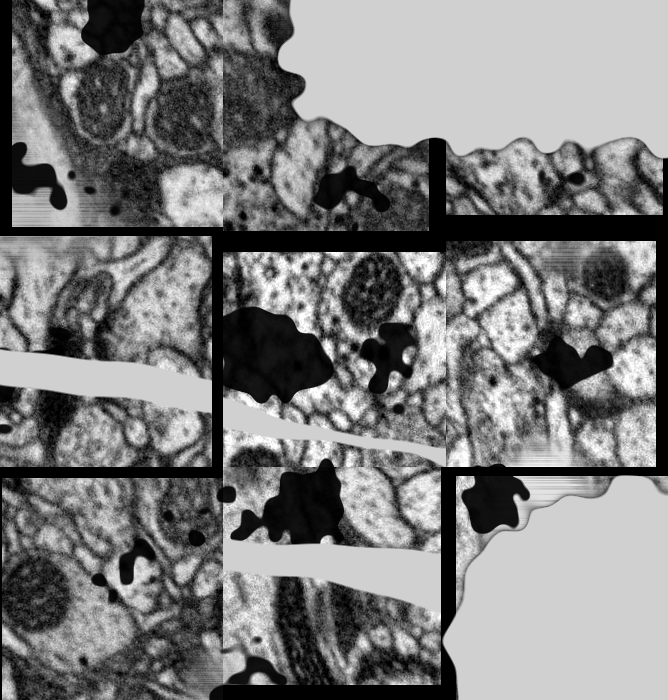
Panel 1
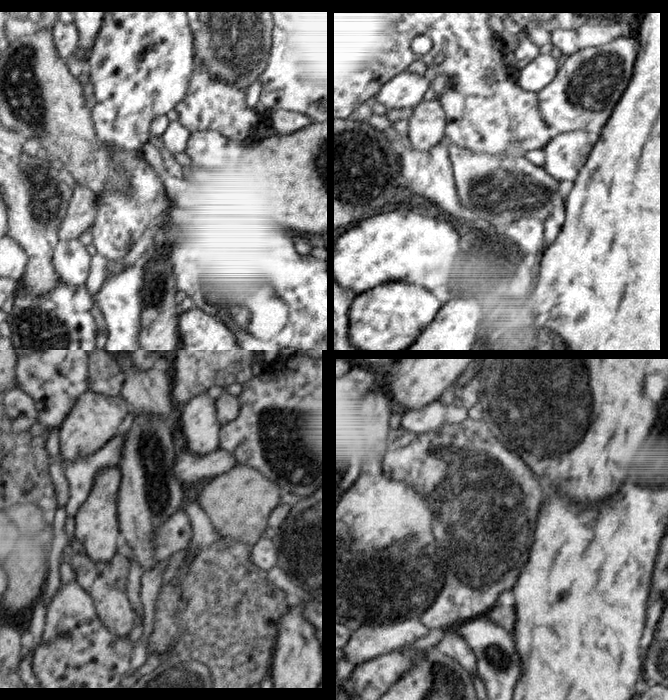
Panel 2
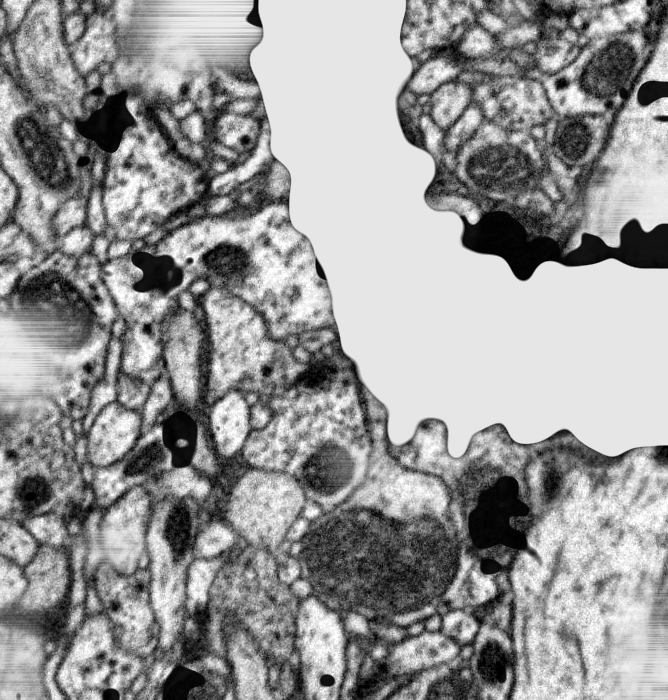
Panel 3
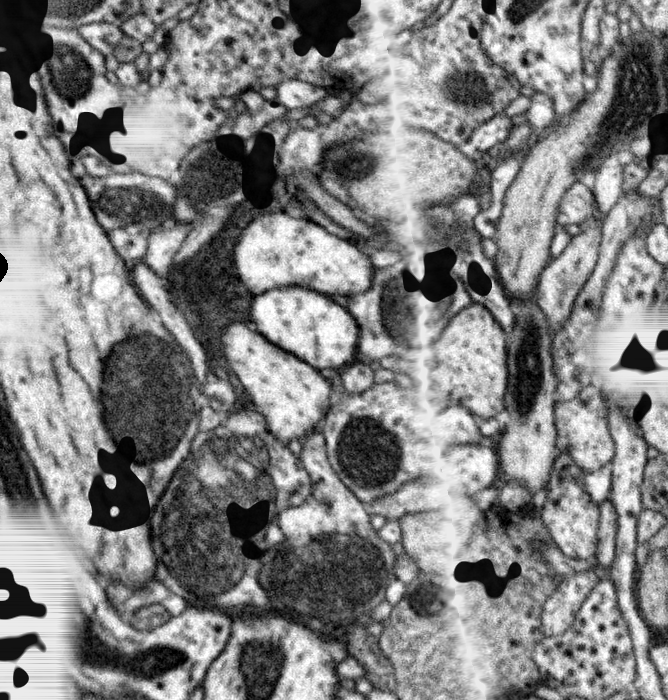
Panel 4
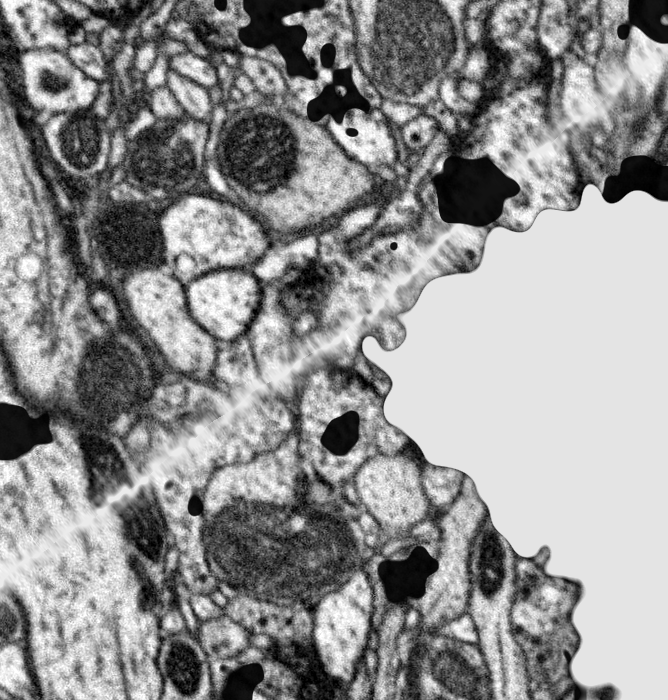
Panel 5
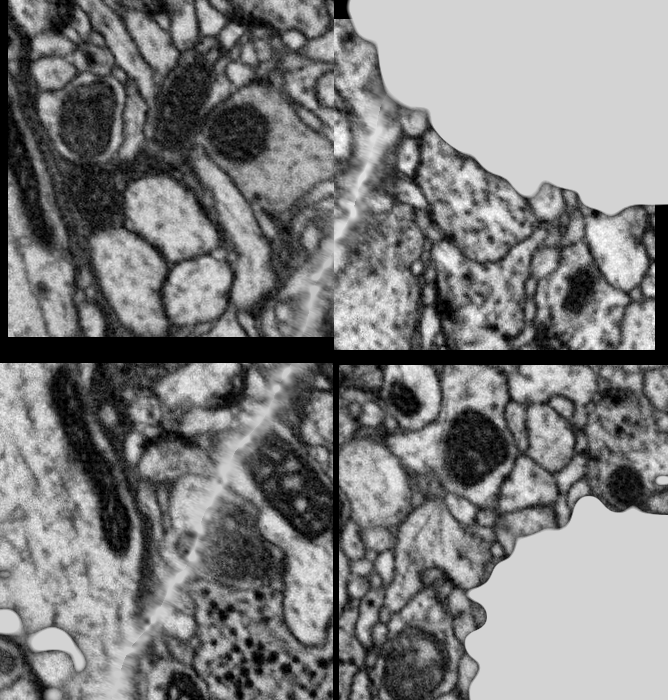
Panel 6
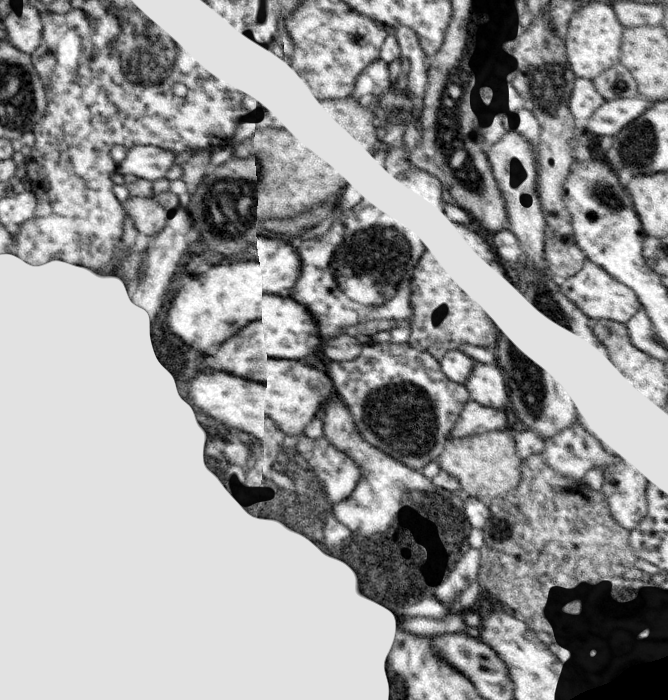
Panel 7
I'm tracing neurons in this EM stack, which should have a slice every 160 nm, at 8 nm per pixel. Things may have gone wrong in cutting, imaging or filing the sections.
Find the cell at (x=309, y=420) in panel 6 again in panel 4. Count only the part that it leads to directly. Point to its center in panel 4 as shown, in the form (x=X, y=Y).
(x=377, y=441)

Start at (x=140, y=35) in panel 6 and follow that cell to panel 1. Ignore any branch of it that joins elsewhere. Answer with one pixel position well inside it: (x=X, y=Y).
(x=178, y=33)

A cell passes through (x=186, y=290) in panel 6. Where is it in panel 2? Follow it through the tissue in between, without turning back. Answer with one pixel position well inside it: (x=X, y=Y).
(x=385, y=319)

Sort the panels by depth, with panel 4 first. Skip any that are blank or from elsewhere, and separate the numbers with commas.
4, 7, 2, 3, 5, 1, 6

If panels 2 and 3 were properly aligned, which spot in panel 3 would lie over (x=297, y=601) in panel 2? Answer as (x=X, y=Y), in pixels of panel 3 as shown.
(x=309, y=613)

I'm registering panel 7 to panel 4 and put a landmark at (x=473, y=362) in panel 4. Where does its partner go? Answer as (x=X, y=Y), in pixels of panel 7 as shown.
(x=458, y=305)

